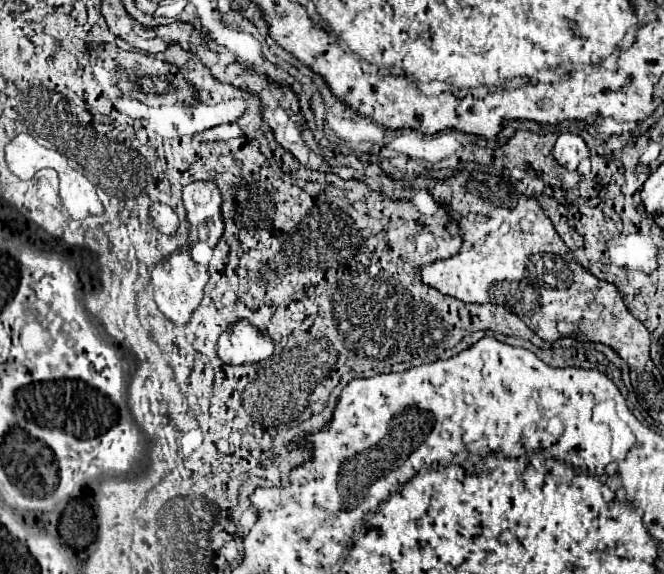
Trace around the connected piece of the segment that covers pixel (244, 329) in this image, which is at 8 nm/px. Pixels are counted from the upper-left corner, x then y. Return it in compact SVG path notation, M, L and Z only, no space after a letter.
M247 319L233 323L233 333L221 333L217 341L217 355L225 364L252 364L273 354L275 341Z

